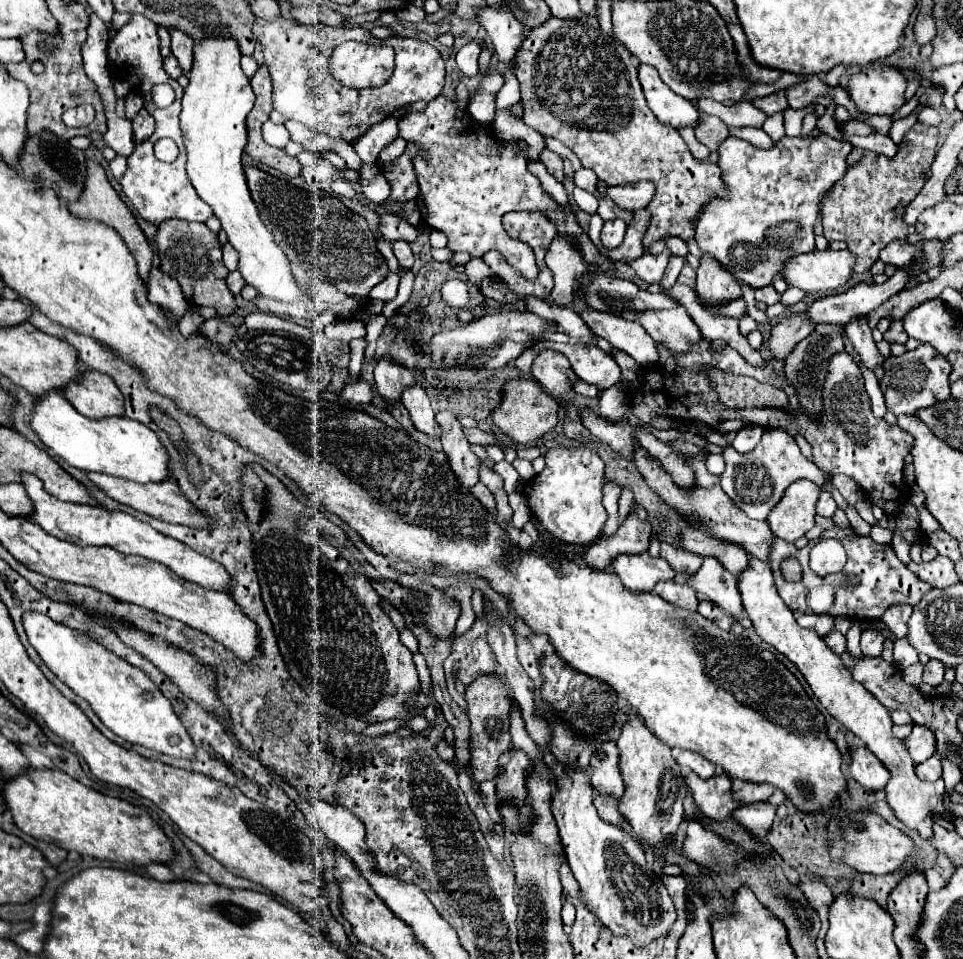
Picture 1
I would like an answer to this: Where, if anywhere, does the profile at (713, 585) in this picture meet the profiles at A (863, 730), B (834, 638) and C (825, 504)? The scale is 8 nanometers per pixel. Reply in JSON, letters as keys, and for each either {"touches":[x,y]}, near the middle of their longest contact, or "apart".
{"A":{"touches":[740,594]},"B":"apart","C":"apart"}

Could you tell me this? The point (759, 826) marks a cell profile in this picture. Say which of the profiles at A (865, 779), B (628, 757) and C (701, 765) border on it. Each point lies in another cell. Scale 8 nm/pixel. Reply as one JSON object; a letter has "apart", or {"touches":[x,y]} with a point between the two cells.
{"A":"apart","B":"apart","C":"apart"}

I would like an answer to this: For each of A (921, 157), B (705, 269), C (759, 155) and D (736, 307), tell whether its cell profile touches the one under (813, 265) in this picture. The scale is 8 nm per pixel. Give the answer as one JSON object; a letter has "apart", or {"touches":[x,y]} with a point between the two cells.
{"A":{"touches":[855,258]},"B":"apart","C":{"touches":[796,256]},"D":"apart"}

